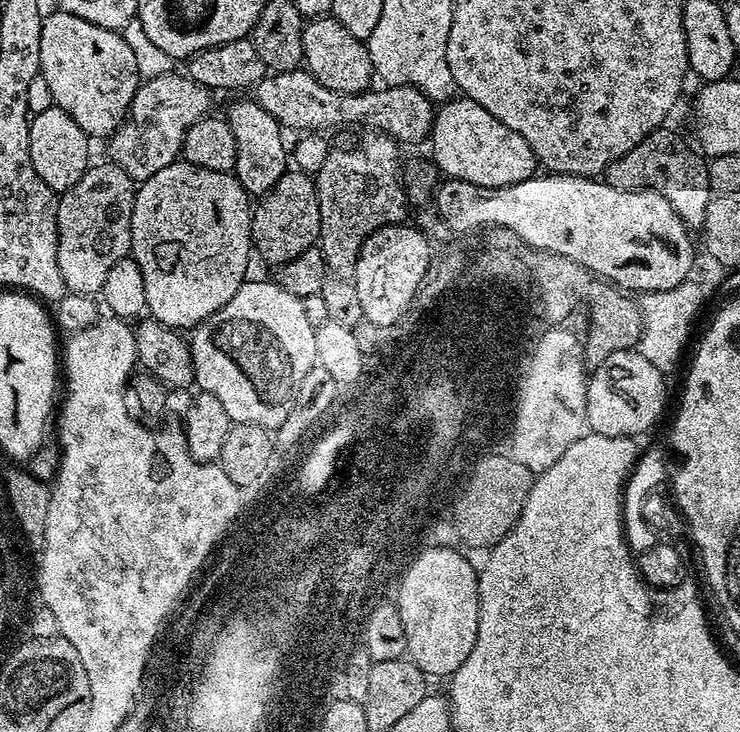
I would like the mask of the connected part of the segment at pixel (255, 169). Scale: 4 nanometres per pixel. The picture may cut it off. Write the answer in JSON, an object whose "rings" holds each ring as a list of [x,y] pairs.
{"rings":[[[236,98],[233,100],[236,100],[233,102],[232,105],[228,108],[228,113],[226,113],[226,119],[228,122],[228,125],[230,126],[230,130],[234,134],[234,146],[236,147],[236,167],[234,169],[234,175],[237,180],[240,181],[241,186],[244,187],[244,191],[251,194],[253,197],[260,198],[264,196],[265,193],[268,193],[268,191],[275,186],[275,183],[278,182],[280,178],[287,172],[290,168],[290,152],[289,149],[284,149],[284,136],[285,133],[282,131],[282,125],[280,125],[277,120],[275,120],[269,112],[266,110],[262,110],[262,106],[260,104],[257,104],[255,99],[248,98],[248,100],[238,100],[242,98]]]}

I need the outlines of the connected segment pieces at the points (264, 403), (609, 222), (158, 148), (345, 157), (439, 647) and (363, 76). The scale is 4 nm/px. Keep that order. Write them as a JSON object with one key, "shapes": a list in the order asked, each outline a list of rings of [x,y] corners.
{"shapes":[[[[245,279],[234,298],[230,298],[230,302],[213,316],[197,324],[191,333],[195,383],[199,391],[214,394],[222,406],[226,406],[226,414],[230,414],[233,424],[253,424],[278,430],[289,414],[297,411],[306,376],[318,364],[316,329],[310,326],[310,318],[306,318],[302,300],[287,292],[278,282],[272,281],[271,284],[268,280],[252,279]]],[[[537,174],[526,182],[497,188],[474,186],[474,182],[448,178],[434,193],[435,208],[437,217],[459,228],[462,234],[469,234],[475,228],[483,229],[485,226],[489,229],[505,228],[513,231],[528,247],[570,258],[572,262],[578,262],[579,266],[592,272],[593,276],[628,294],[674,290],[674,286],[689,279],[688,271],[692,268],[689,229],[662,194],[634,189],[618,190],[600,178]]],[[[169,74],[144,80],[128,108],[128,118],[107,141],[107,159],[117,164],[134,182],[149,180],[158,170],[177,163],[186,130],[209,115],[213,93],[189,80],[187,75]]],[[[371,130],[353,148],[336,148],[329,151],[325,164],[315,172],[318,202],[321,208],[321,228],[318,239],[320,253],[326,258],[328,271],[335,279],[351,281],[356,274],[356,267],[360,261],[360,251],[370,234],[379,228],[400,226],[410,213],[408,196],[404,193],[402,183],[402,164],[397,141],[391,136],[379,131]]],[[[452,546],[421,547],[412,557],[417,556],[412,561],[407,561],[394,592],[396,608],[400,611],[400,632],[404,636],[405,646],[408,647],[407,659],[418,665],[428,678],[451,677],[458,666],[466,662],[478,638],[478,568],[455,550]]],[[[331,16],[311,19],[303,30],[303,50],[303,67],[326,90],[347,96],[369,91],[371,84],[368,83],[374,80],[374,73],[367,43],[347,33],[336,19]]]]}

